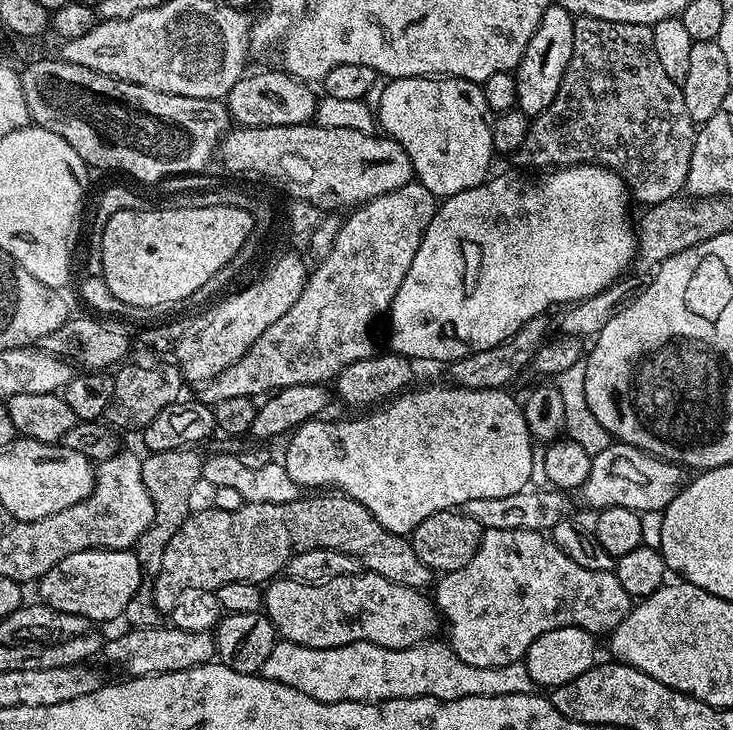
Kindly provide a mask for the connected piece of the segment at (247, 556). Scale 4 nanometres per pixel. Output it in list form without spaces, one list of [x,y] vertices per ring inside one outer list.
[[[314,494],[312,498],[301,498],[294,502],[282,502],[275,504],[274,502],[262,502],[261,504],[245,503],[238,510],[218,510],[211,508],[210,510],[202,510],[194,512],[182,522],[182,526],[174,534],[174,538],[170,538],[170,542],[163,545],[160,556],[160,569],[156,572],[156,585],[152,588],[152,600],[156,603],[156,608],[164,614],[170,614],[174,610],[174,602],[178,602],[178,598],[182,598],[182,594],[186,594],[186,590],[206,590],[207,592],[215,592],[217,588],[226,586],[226,582],[250,582],[251,584],[263,585],[265,582],[271,582],[281,575],[287,569],[288,563],[292,556],[302,554],[306,550],[318,550],[319,548],[333,548],[339,552],[345,552],[351,556],[355,556],[361,565],[367,571],[382,574],[382,578],[390,578],[390,582],[398,582],[402,586],[410,586],[421,590],[427,589],[433,583],[434,573],[431,568],[427,568],[418,558],[418,554],[414,554],[411,543],[405,537],[394,534],[390,530],[386,530],[380,523],[370,514],[370,510],[366,510],[366,506],[362,506],[358,501],[352,500],[343,494]]]

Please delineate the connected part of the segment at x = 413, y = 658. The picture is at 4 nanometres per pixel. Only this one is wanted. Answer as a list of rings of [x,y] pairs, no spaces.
[[[438,638],[424,640],[414,648],[390,649],[373,643],[356,642],[344,647],[302,647],[277,641],[260,674],[270,681],[282,682],[302,690],[318,701],[362,701],[434,696],[439,700],[462,697],[496,697],[532,692],[534,683],[523,661],[504,667],[470,667],[453,654],[449,645]]]

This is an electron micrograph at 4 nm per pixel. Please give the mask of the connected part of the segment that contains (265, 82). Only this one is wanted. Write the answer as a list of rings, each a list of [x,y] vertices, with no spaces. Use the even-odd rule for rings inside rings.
[[[283,70],[276,72],[256,72],[241,76],[238,82],[234,82],[234,90],[226,97],[228,115],[237,125],[246,128],[265,128],[266,126],[294,126],[295,124],[309,123],[316,115],[318,92],[311,83],[300,80],[297,76],[291,76]]]

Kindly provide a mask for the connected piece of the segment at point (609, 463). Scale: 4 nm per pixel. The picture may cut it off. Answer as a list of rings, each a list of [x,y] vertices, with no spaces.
[[[612,442],[606,450],[592,457],[590,478],[586,478],[582,495],[592,510],[622,506],[641,514],[660,514],[670,502],[674,502],[674,498],[678,498],[685,483],[686,472],[679,464],[647,456],[642,450],[623,442]]]

